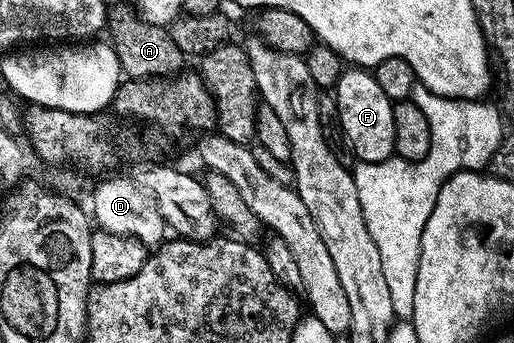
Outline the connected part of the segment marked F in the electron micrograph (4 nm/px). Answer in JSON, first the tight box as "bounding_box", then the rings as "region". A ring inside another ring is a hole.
{"bounding_box":[335,67,395,163],"region":[[[349,67],[342,72],[340,79],[335,86],[335,98],[338,105],[338,119],[340,132],[345,132],[345,137],[349,140],[352,156],[357,161],[367,163],[379,163],[388,161],[394,156],[395,147],[395,115],[393,114],[393,102],[387,95],[383,95],[383,90],[379,83],[375,83],[372,72],[365,67]]]}

